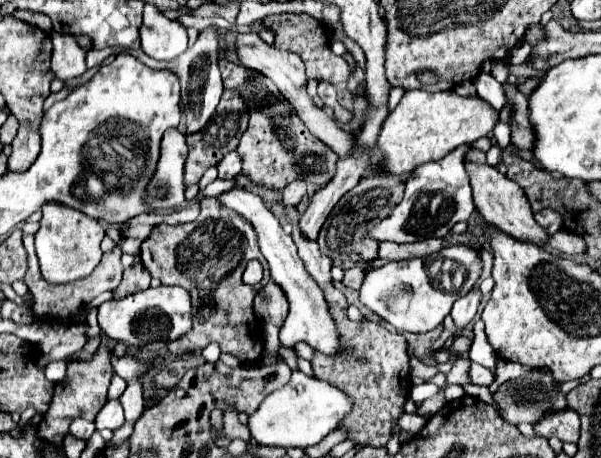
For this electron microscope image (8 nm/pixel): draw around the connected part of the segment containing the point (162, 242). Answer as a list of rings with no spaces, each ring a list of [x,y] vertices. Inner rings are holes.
[[[204,199],[196,221],[186,225],[156,225],[148,239],[142,241],[144,263],[152,277],[158,277],[164,285],[184,287],[192,297],[194,323],[188,335],[168,345],[174,355],[188,351],[200,353],[208,343],[216,341],[224,353],[234,355],[240,363],[258,361],[264,351],[262,327],[254,315],[252,301],[260,287],[270,279],[266,259],[258,249],[254,227],[242,219],[236,211],[222,207],[218,199]],[[258,259],[264,267],[264,279],[258,285],[246,285],[242,273],[248,261]]]

